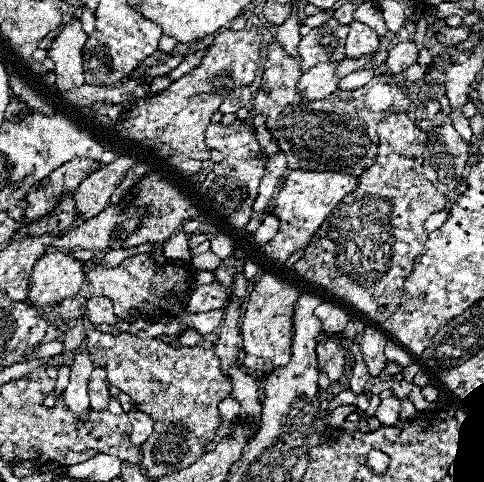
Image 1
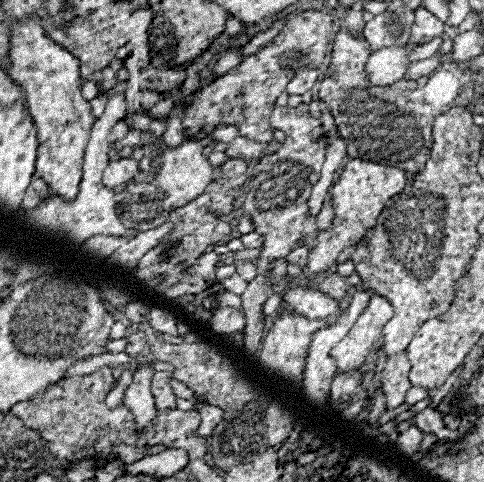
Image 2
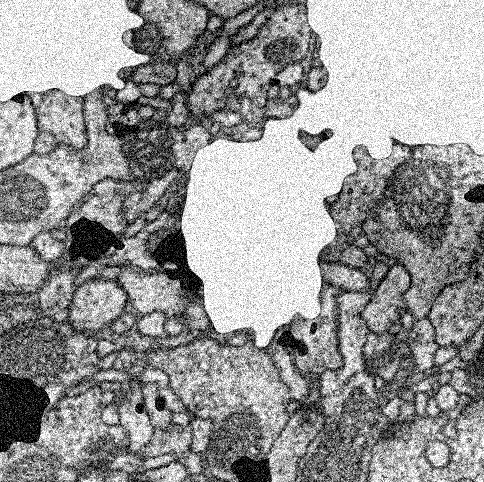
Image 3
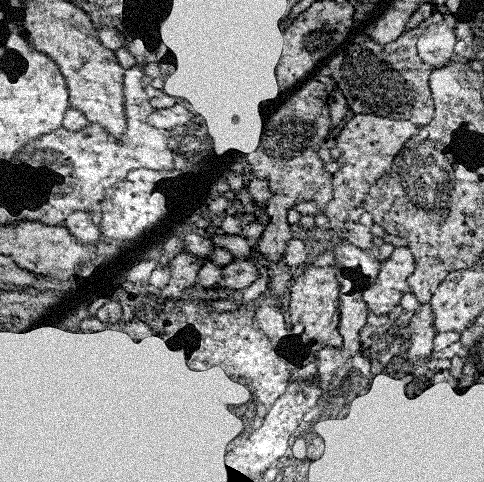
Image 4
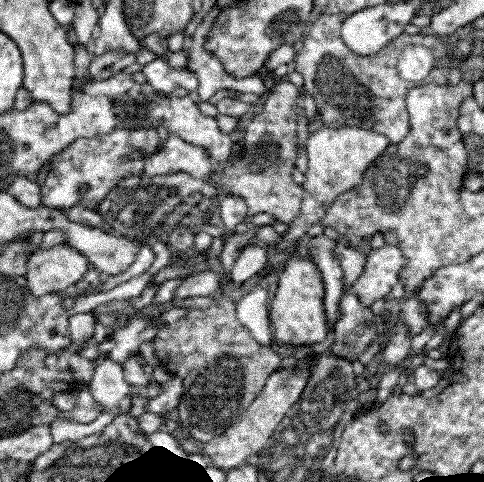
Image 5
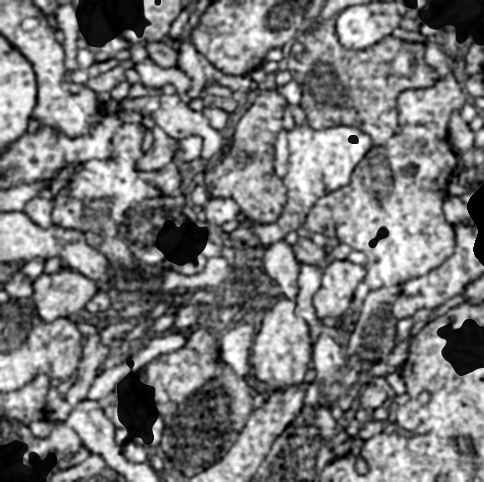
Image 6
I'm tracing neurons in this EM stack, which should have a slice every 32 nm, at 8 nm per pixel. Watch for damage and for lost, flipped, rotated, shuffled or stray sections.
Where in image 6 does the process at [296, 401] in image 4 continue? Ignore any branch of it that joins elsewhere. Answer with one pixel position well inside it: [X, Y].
[233, 473]

